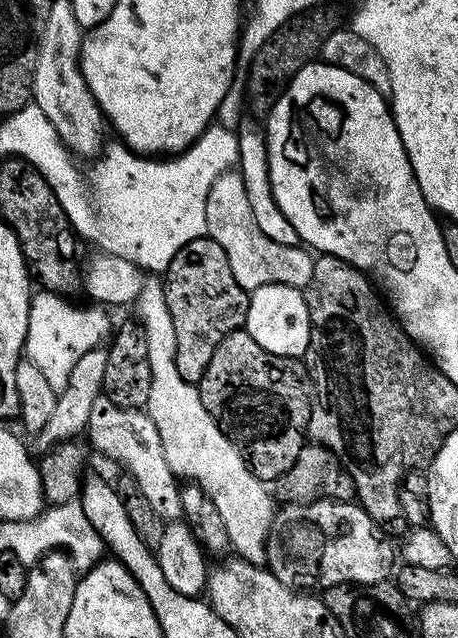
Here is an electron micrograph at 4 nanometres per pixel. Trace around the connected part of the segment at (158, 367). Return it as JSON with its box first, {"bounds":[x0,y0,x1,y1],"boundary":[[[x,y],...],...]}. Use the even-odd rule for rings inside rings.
{"bounds":[134,278,274,564],"boundary":[[[159,278],[149,279],[152,280],[147,280],[136,295],[134,319],[146,333],[146,350],[150,353],[150,401],[146,410],[162,439],[162,453],[166,453],[175,475],[197,483],[214,501],[226,524],[226,533],[230,533],[231,550],[248,563],[263,564],[264,546],[269,546],[274,531],[273,496],[265,480],[254,477],[244,455],[222,433],[214,417],[206,413],[199,386],[187,383],[178,374],[178,365],[174,365],[174,321],[170,309],[166,309],[164,284]]]}

